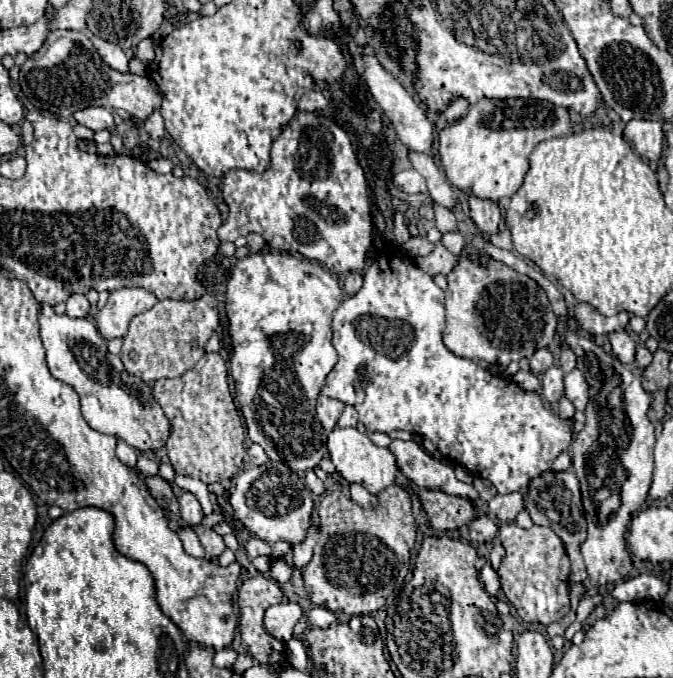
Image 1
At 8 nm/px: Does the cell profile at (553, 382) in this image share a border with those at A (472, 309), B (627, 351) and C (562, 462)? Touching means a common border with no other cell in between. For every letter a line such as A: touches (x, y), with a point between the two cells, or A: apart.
A: apart
B: apart
C: apart

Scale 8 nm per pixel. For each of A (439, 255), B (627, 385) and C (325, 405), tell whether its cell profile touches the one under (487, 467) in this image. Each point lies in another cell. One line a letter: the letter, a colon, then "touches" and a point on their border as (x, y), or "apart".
A: touches (420, 268)
B: touches (571, 442)
C: touches (333, 398)

